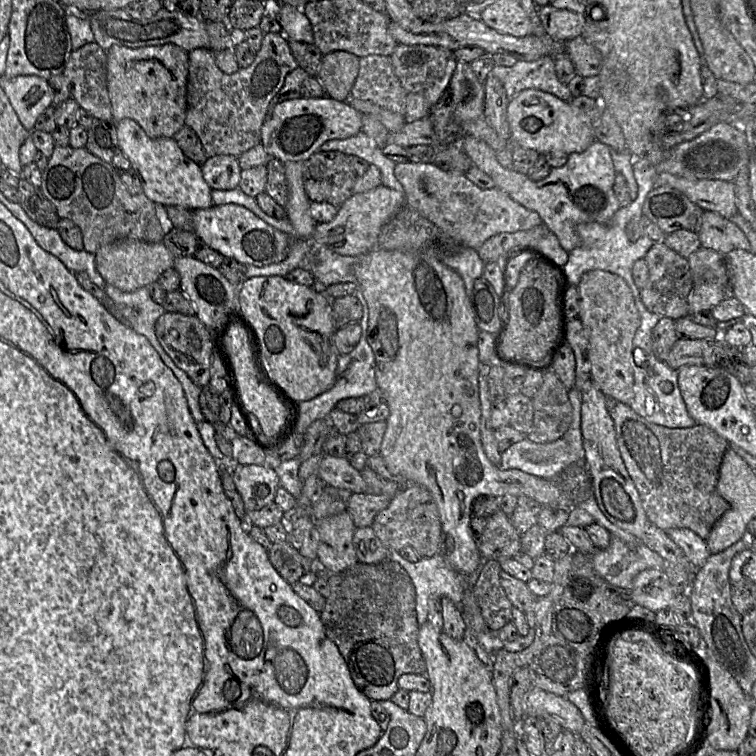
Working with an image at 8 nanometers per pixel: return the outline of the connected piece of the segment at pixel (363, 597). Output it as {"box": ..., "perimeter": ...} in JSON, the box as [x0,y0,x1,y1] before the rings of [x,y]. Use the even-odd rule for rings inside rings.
{"box":[320,558,426,701],"perimeter":[[[386,558],[379,563],[371,564],[357,562],[355,565],[342,572],[328,573],[328,584],[329,584],[329,595],[328,597],[326,597],[325,606],[323,611],[320,613],[320,618],[324,625],[327,637],[330,640],[332,640],[339,649],[341,655],[343,656],[348,666],[351,678],[355,686],[361,693],[363,693],[370,700],[376,701],[390,700],[391,697],[399,690],[398,679],[400,678],[401,675],[403,674],[425,675],[426,663],[418,645],[418,633],[420,626],[417,621],[416,613],[416,591],[411,578],[399,563],[391,560],[390,558]]]}

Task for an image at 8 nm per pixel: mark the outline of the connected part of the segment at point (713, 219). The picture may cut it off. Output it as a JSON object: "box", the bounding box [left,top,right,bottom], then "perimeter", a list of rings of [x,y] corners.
{"box":[697,210,750,255],"perimeter":[[[705,210],[697,230],[701,246],[726,255],[734,249],[750,251],[750,242],[745,233],[730,219],[718,212]]]}

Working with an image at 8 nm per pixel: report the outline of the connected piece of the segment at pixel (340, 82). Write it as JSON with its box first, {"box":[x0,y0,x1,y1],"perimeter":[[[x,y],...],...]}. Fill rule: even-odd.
{"box":[317,51,359,101],"perimeter":[[[334,51],[322,56],[317,78],[325,89],[325,95],[345,101],[349,96],[359,71],[359,57],[346,51]]]}

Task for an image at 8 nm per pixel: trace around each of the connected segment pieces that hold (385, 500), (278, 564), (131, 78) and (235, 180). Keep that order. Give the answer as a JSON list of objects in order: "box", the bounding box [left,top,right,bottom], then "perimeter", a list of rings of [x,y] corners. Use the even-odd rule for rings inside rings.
[{"box":[347,493,391,528],"perimeter":[[[352,493],[347,512],[356,528],[371,527],[376,515],[388,507],[391,499],[384,495]]]},{"box":[268,542,317,585],"perimeter":[[[289,542],[272,543],[268,548],[268,558],[277,573],[290,585],[299,583],[299,579],[317,566],[301,555]]]},{"box":[107,44,188,138],"perimeter":[[[174,44],[130,48],[112,45],[107,53],[107,88],[112,108],[112,118],[136,121],[148,137],[172,138],[183,126],[187,112],[188,52]]]},{"box":[201,154,242,190],"perimeter":[[[221,154],[208,157],[201,169],[212,189],[232,190],[239,186],[242,168],[235,156]]]}]

